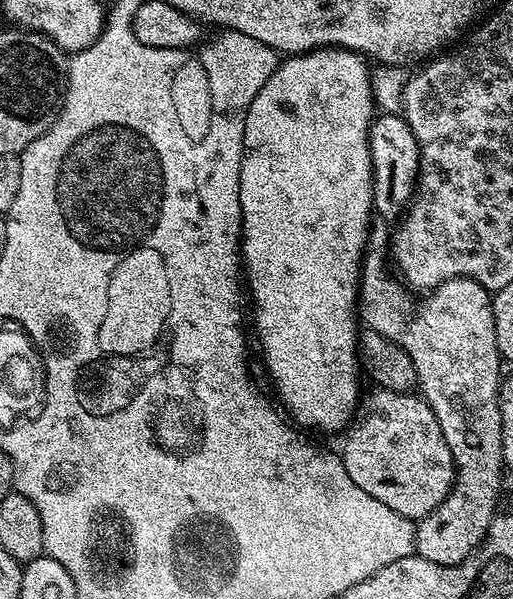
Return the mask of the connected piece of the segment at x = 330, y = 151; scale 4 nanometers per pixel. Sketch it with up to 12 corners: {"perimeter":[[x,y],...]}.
{"perimeter":[[368,59],[245,116],[241,270],[282,409],[356,417]]}

